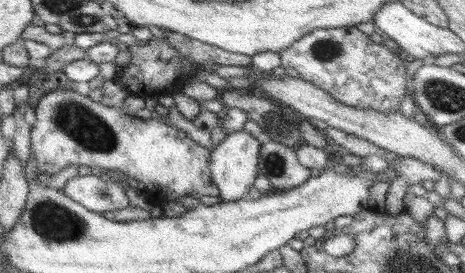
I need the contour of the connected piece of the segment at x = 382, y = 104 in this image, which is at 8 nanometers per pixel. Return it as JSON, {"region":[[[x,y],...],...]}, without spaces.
{"region":[[[328,28],[312,30],[279,52],[281,66],[294,68],[298,76],[328,93],[340,104],[362,110],[376,110],[382,114],[400,111],[400,102],[406,95],[406,61],[401,53],[388,50],[382,43],[374,43],[358,28]]]}

